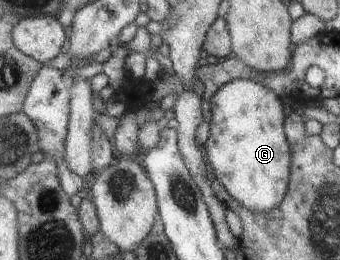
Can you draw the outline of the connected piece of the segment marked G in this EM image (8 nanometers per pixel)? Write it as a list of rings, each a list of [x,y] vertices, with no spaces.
[[[235,80],[221,87],[210,100],[211,120],[209,139],[204,144],[207,159],[211,163],[211,178],[219,181],[230,197],[237,199],[251,213],[268,214],[277,209],[279,201],[289,189],[291,159],[290,143],[286,135],[287,103],[265,84],[254,80]]]

